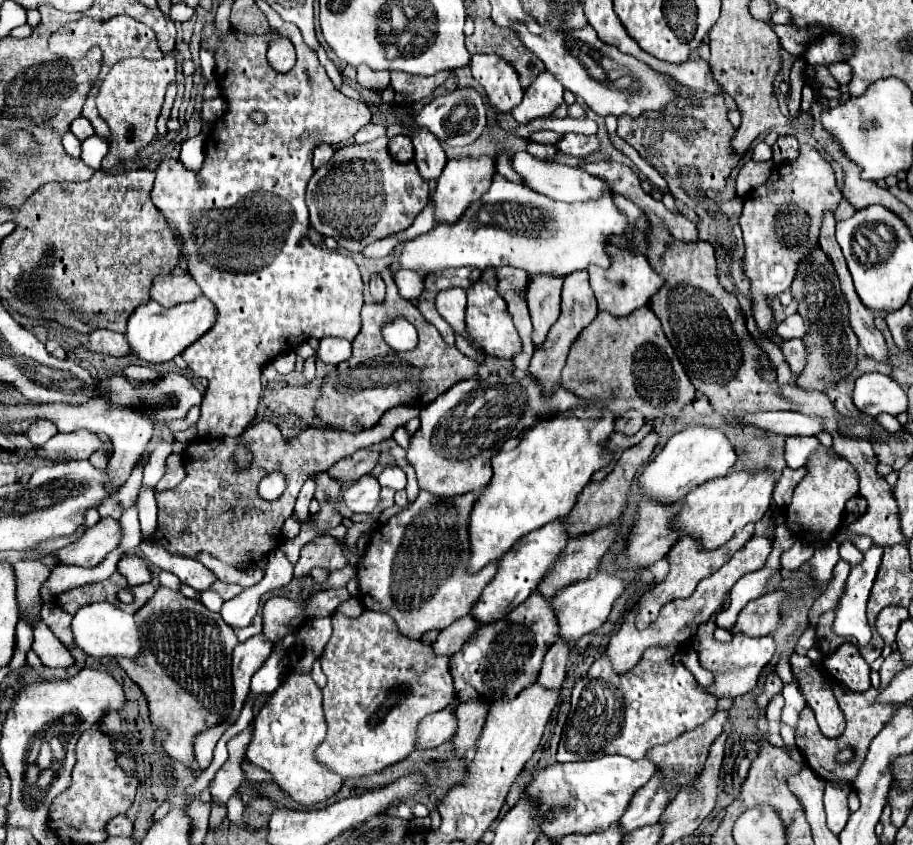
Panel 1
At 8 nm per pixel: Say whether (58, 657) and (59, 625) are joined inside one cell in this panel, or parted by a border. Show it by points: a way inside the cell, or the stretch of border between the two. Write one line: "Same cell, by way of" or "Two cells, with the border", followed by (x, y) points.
Two cells, with the border (41, 620), (54, 633), (57, 640), (60, 640), (68, 648)

